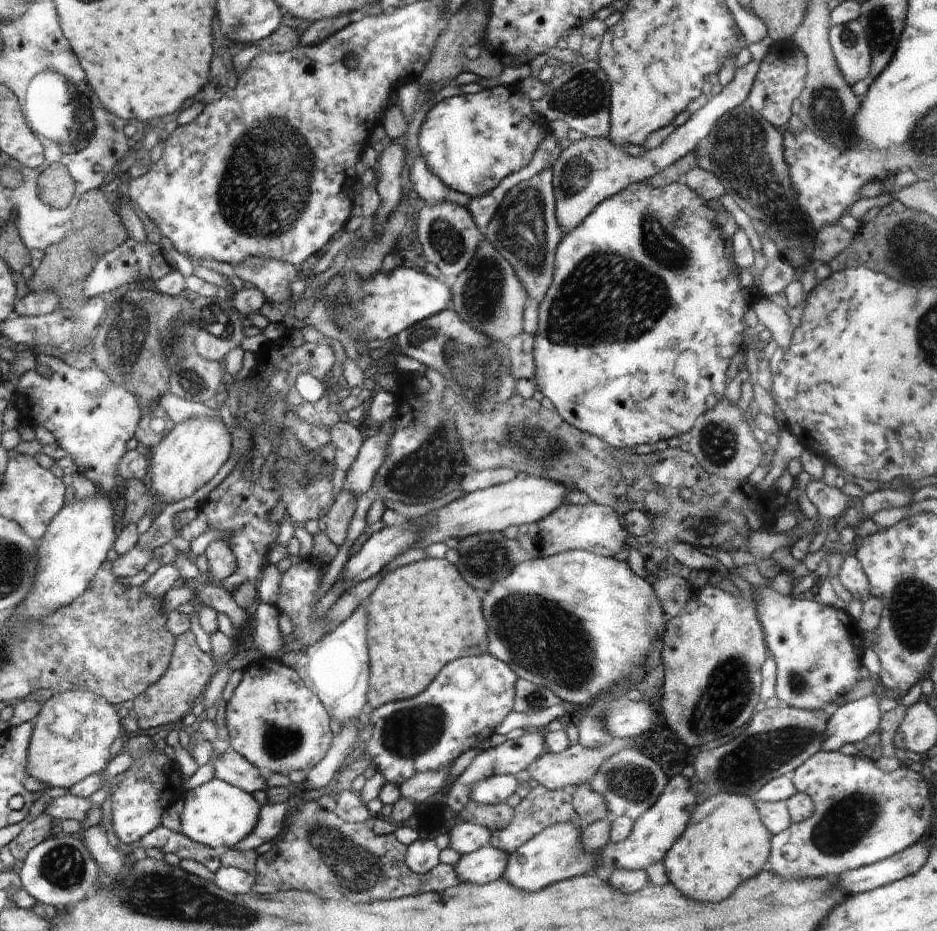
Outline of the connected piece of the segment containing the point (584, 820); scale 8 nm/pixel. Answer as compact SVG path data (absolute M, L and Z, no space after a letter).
M588 784L579 785L570 792L580 823L587 826L610 815L604 798L590 789Z

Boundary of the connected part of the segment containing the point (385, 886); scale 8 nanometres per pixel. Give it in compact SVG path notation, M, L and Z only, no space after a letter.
M297 798L294 805L293 821L287 826L286 834L274 842L267 852L259 855L256 861L256 878L251 892L255 895L272 895L276 891L299 890L314 893L324 900L386 900L434 891L443 893L448 887L461 883L453 865L438 863L424 874L412 872L406 863L407 846L402 844L394 833L376 835L371 821L351 823L342 820L334 811L329 811L317 801L304 801Z

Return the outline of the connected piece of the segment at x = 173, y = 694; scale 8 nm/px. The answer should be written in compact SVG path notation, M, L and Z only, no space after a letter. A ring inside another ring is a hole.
M184 630L176 634L174 650L170 666L162 678L148 687L144 694L136 695L133 700L138 717L140 730L148 728L158 728L158 726L174 727L176 720L181 720L192 710L194 700L204 692L206 684L212 678L214 672L214 662L210 658L210 653L204 654L194 640L194 634L190 630Z

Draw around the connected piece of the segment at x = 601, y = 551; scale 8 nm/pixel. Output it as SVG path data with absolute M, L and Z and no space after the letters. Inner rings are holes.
M564 502L555 508L548 516L537 522L539 535L537 544L543 556L580 549L598 555L613 557L623 549L626 542L626 530L618 521L617 512L606 505L588 502L584 505L575 505Z

